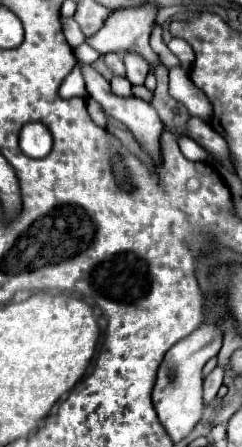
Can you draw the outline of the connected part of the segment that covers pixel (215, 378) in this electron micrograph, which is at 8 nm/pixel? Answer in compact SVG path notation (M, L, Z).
M216 367L216 369L204 379L204 403L206 403L206 405L216 397L218 389L222 387L222 381L224 381L224 369L222 369L222 367Z

